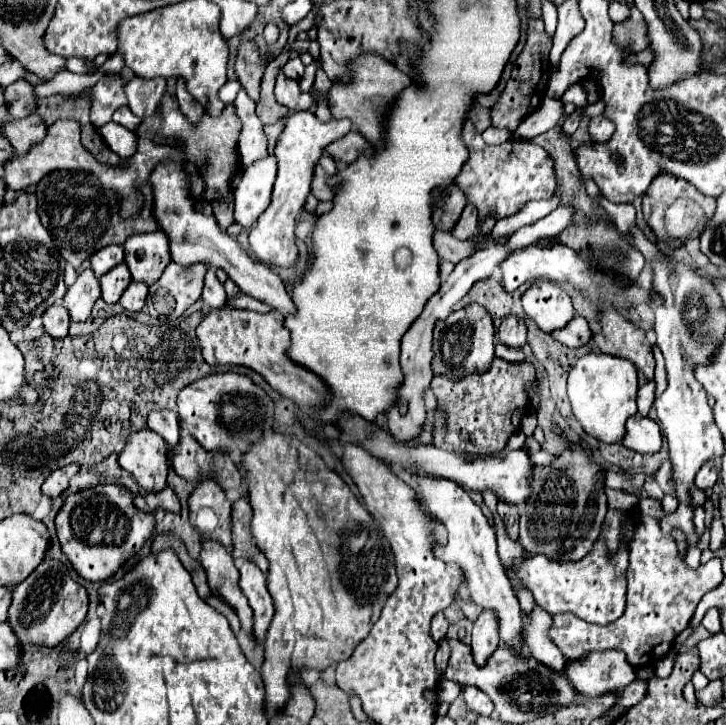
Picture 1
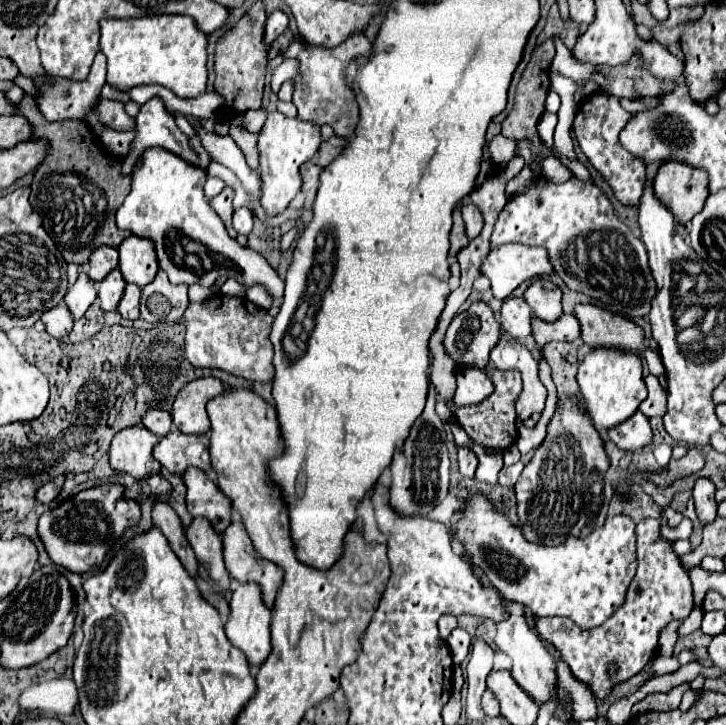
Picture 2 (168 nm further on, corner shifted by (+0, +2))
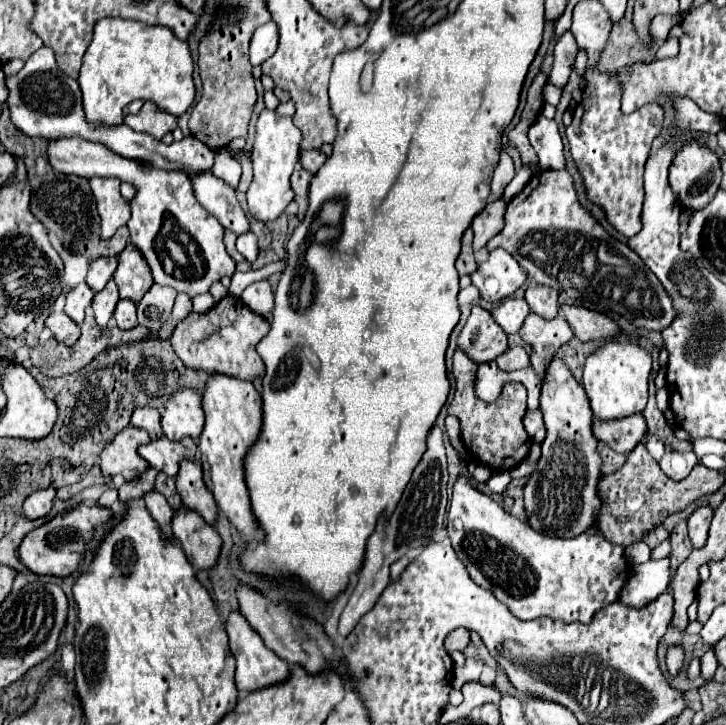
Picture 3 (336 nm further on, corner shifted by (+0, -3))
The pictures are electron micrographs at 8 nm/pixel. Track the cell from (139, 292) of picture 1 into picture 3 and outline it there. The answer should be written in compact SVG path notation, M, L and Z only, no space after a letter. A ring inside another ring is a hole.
M119 300L115 308L115 322L121 330L131 330L137 324L137 312L135 312L135 302L133 300Z

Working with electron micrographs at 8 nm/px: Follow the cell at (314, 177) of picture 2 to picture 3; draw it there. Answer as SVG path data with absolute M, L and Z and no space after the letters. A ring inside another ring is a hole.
M297 168L293 172L293 176L291 176L291 186L295 190L295 202L299 204L299 212L297 212L299 220L305 216L307 206L309 206L309 184L311 184L311 178L313 178L313 174L303 170L303 168Z

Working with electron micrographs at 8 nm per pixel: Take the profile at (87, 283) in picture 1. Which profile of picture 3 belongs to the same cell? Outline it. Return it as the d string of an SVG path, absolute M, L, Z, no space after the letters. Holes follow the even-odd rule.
M81 282L79 286L75 286L69 294L67 294L67 302L65 302L65 312L71 316L71 320L75 324L81 324L85 318L85 310L93 300L93 290Z

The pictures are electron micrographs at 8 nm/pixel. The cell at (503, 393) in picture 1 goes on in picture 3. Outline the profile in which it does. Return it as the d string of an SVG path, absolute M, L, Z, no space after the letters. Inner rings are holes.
M457 350L453 356L453 370L456 390L453 400L447 404L447 412L457 416L461 422L461 436L469 452L477 456L477 460L485 462L493 472L505 472L517 466L531 448L531 438L525 432L521 420L527 410L527 388L521 382L511 382L503 386L501 396L485 404L475 396L474 382L478 364L471 362L461 350Z

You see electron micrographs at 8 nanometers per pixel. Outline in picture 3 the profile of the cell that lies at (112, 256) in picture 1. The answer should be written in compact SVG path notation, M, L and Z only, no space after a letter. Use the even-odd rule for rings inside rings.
M95 258L89 264L87 272L87 284L93 292L99 292L105 288L105 284L111 280L111 276L117 270L117 258Z

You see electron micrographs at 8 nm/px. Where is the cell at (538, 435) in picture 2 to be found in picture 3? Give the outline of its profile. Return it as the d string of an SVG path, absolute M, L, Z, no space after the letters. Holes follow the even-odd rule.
M529 314L523 328L519 330L521 338L531 344L531 366L539 378L545 376L549 362L553 360L559 346L567 344L573 338L573 330L567 320L557 316L553 320L545 320L537 314Z

